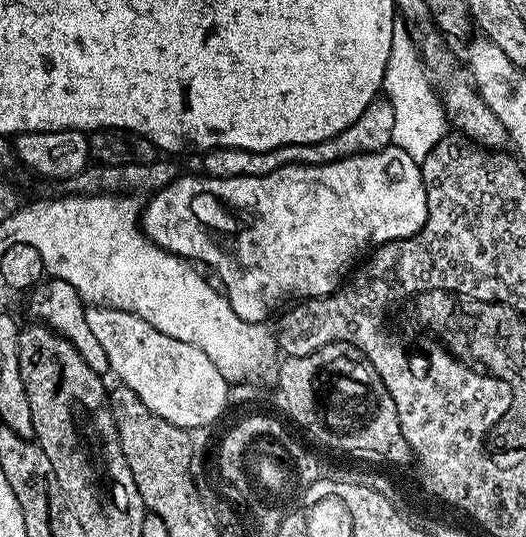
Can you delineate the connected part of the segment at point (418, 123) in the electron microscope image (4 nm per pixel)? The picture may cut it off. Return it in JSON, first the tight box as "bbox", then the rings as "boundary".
{"bbox":[384,24,451,164],"boundary":[[[401,24],[394,25],[393,39],[391,40],[391,56],[387,60],[385,73],[384,93],[395,110],[395,124],[392,125],[392,145],[403,148],[407,156],[411,156],[419,164],[425,161],[426,156],[439,144],[439,140],[447,137],[451,122],[441,102],[441,95],[435,89],[421,60],[419,47],[414,35],[408,34]]]}

